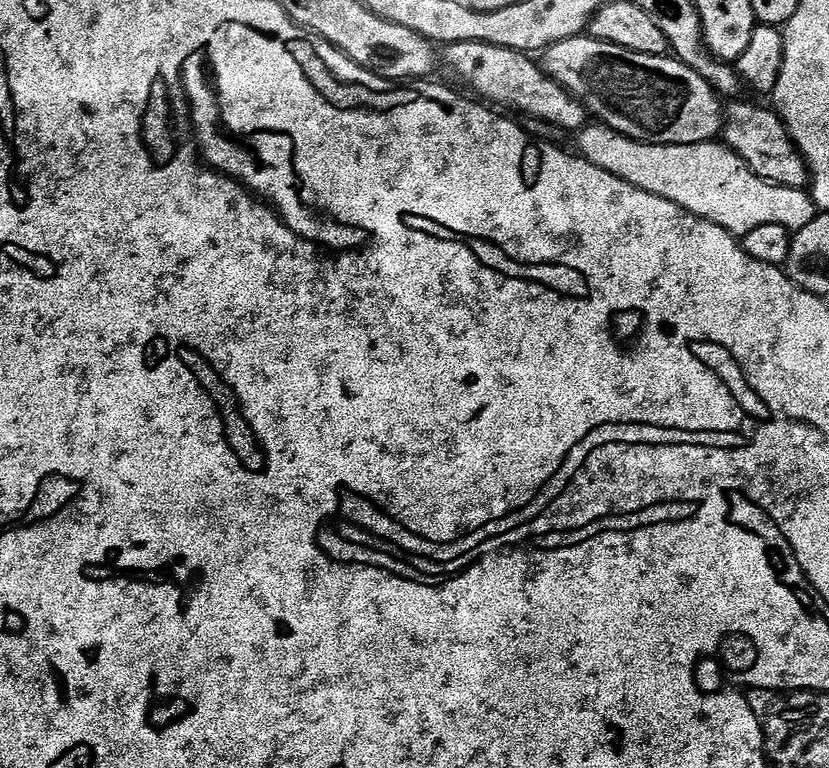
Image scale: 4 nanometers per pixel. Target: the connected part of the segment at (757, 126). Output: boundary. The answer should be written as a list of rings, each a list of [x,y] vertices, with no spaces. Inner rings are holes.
[[[744,98],[729,104],[732,105],[729,108],[727,105],[724,112],[722,129],[722,140],[726,147],[738,154],[738,158],[742,158],[742,162],[746,162],[746,166],[750,166],[750,170],[754,170],[754,174],[763,180],[768,180],[771,184],[807,189],[810,184],[808,163],[796,149],[796,143],[789,136],[784,121],[775,111],[771,107],[763,108],[760,104],[747,104]]]

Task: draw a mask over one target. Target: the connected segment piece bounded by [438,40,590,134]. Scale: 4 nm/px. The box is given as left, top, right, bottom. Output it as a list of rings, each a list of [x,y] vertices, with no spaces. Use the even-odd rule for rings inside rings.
[[[467,40],[443,45],[438,52],[438,64],[442,72],[444,68],[449,81],[457,80],[452,82],[473,88],[481,101],[497,109],[513,108],[524,116],[533,116],[534,119],[541,120],[544,124],[553,124],[569,134],[582,131],[590,123],[588,107],[548,75],[529,53],[510,50],[506,46]]]

